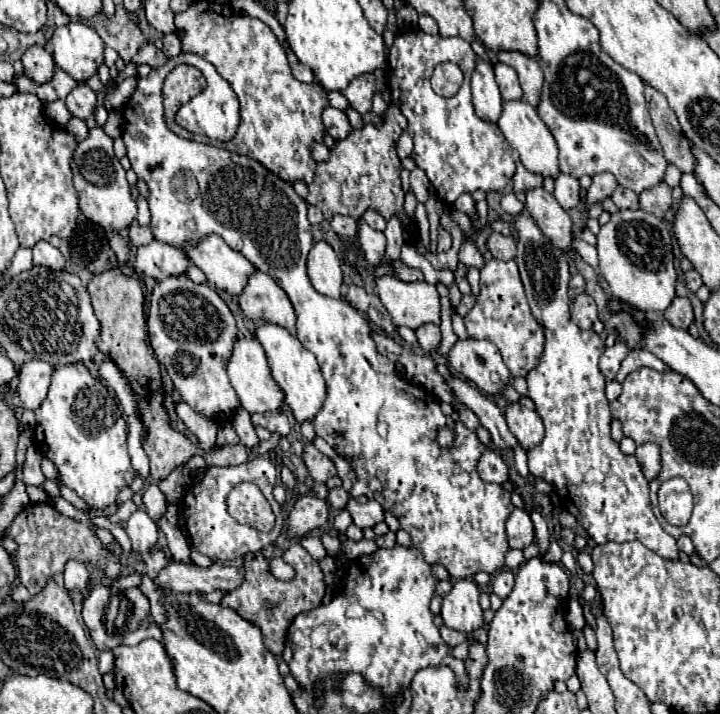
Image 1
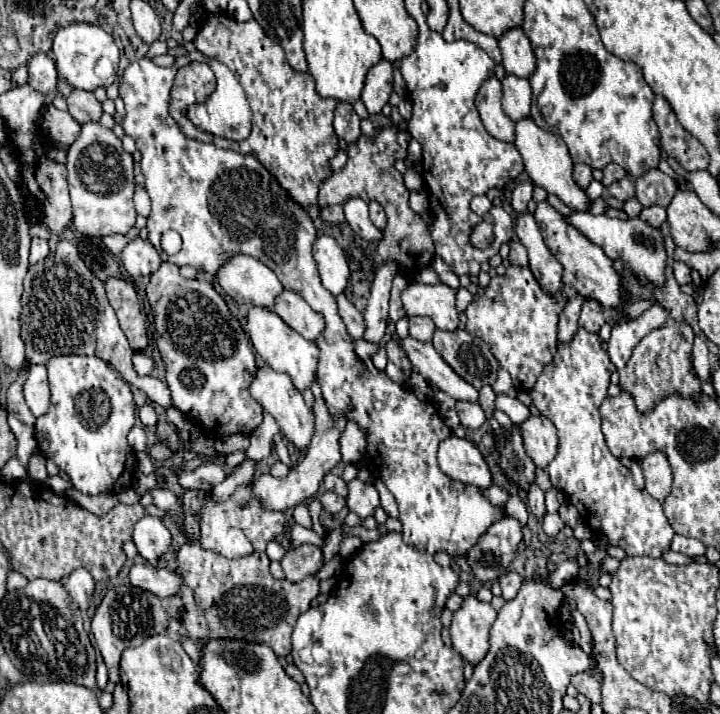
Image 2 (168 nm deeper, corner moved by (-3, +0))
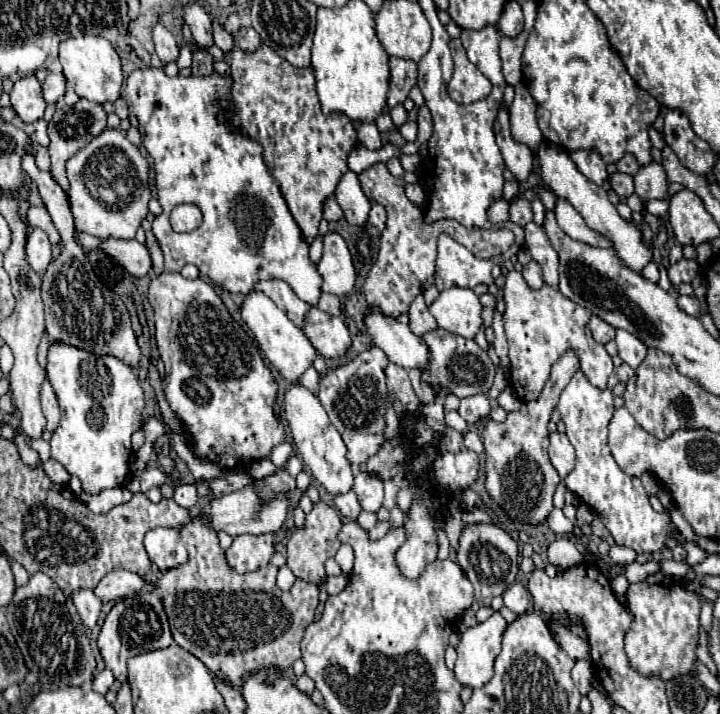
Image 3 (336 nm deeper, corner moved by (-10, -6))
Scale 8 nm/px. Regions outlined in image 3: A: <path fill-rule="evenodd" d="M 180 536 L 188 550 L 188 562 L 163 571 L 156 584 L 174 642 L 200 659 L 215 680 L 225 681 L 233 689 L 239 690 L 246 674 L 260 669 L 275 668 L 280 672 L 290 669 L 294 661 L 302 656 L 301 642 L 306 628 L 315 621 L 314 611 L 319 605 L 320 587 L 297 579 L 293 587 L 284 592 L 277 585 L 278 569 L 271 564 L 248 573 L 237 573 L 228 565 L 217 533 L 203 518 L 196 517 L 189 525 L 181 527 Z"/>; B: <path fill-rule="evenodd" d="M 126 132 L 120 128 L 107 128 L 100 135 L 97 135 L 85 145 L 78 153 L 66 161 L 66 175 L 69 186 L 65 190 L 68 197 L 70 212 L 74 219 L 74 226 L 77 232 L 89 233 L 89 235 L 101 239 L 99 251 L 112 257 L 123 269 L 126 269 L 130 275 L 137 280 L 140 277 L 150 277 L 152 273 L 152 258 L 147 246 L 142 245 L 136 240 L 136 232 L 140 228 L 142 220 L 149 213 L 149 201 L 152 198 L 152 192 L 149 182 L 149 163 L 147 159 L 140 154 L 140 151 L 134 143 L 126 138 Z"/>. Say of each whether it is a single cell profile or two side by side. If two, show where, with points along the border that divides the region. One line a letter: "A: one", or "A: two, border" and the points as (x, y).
A: one
B: two, border (134, 239), (108, 236), (101, 240)

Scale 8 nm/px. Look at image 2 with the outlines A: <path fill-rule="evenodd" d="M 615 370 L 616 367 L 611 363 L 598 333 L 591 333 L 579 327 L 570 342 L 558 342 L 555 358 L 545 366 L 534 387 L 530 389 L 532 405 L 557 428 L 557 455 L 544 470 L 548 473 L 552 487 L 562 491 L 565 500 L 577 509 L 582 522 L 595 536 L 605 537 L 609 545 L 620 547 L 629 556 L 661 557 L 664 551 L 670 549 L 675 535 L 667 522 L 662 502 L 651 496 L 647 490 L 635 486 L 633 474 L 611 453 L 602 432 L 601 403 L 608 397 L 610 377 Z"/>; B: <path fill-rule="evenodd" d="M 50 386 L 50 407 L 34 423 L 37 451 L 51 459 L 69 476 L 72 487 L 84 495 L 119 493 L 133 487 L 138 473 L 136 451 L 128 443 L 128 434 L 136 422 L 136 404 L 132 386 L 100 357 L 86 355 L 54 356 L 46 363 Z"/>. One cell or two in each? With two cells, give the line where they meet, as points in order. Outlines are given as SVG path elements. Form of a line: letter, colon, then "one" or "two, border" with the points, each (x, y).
A: one
B: one

